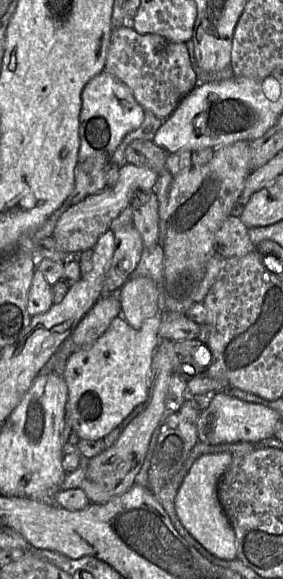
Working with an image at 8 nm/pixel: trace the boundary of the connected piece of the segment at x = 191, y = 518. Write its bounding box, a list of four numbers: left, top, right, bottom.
[175,452,237,560]

